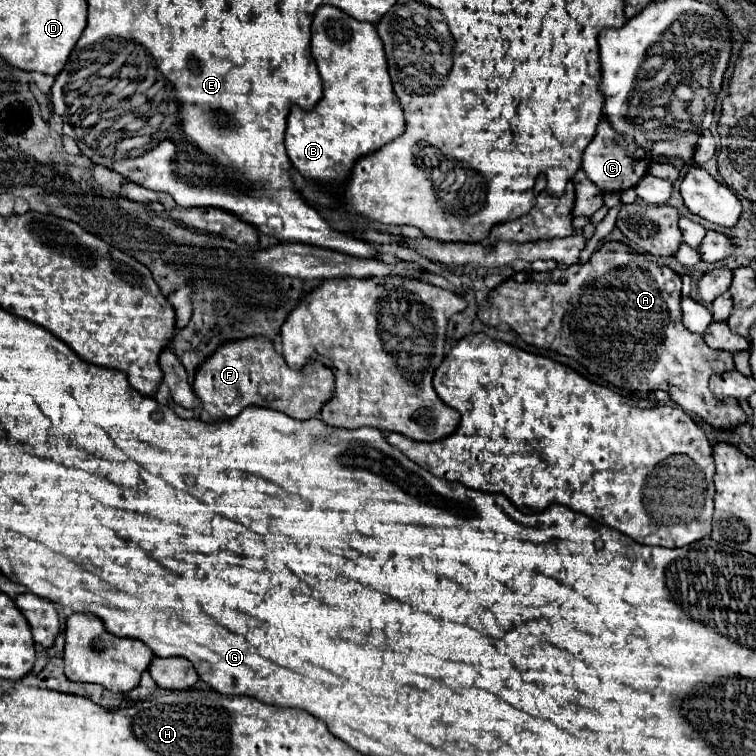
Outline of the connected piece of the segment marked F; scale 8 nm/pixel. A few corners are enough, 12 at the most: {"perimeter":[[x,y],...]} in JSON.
{"perimeter":[[261,335],[219,345],[193,391],[207,423],[249,405],[301,421],[331,397],[333,373],[291,371]]}

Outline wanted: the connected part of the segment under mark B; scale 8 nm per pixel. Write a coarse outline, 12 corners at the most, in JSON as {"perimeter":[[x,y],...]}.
{"perimeter":[[321,5],[311,55],[325,95],[291,111],[285,149],[335,187],[399,137],[375,25]]}

